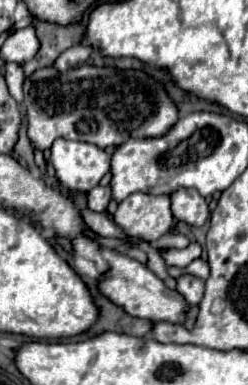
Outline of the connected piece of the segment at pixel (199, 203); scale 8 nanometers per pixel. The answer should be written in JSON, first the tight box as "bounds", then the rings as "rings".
{"bounds":[171,191,209,227],"rings":[[[175,191],[171,195],[171,211],[177,221],[191,227],[203,227],[209,221],[209,205],[197,191]]]}

